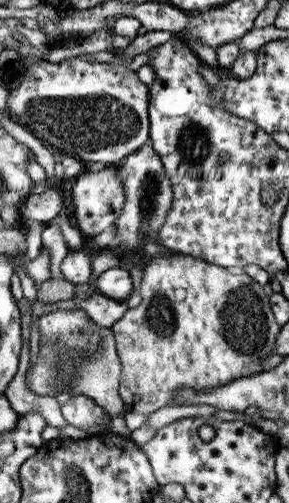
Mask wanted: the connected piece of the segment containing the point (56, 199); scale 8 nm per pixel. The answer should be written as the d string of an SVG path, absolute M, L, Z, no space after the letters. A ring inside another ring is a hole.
M61 186L57 190L50 187L44 193L32 192L26 197L26 209L20 211L20 218L49 223L60 213L63 201Z

